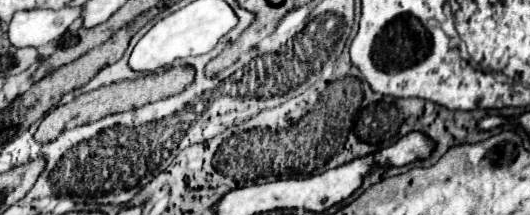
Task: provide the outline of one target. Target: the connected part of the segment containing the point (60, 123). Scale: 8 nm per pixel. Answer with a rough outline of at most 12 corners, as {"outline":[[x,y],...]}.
{"outline":[[172,67],[82,93],[50,111],[34,139],[180,93],[192,67]]}

